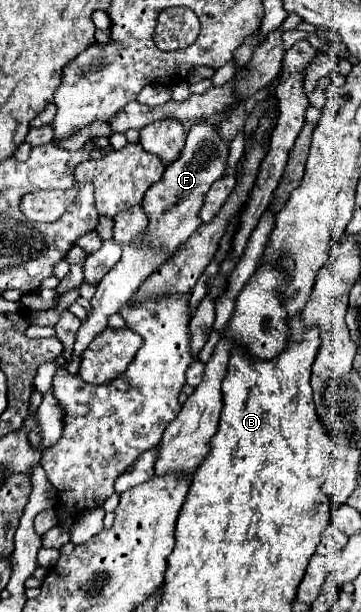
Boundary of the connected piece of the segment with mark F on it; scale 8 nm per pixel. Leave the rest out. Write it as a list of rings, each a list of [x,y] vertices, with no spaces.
[[[195,123],[191,125],[187,133],[185,149],[181,151],[179,159],[175,159],[163,173],[163,179],[155,183],[147,193],[143,201],[145,215],[149,219],[145,231],[141,233],[141,239],[129,245],[123,245],[123,255],[117,261],[117,265],[101,279],[97,285],[97,293],[91,299],[91,309],[87,311],[87,317],[83,319],[73,347],[73,357],[63,365],[67,373],[77,375],[81,353],[89,347],[89,343],[107,327],[107,319],[117,313],[123,303],[129,301],[129,297],[139,289],[139,285],[157,271],[165,261],[169,261],[193,235],[193,231],[201,225],[199,221],[199,209],[205,201],[205,193],[209,191],[211,183],[221,179],[227,171],[227,157],[229,157],[229,143],[221,137],[217,125],[209,123]]]

